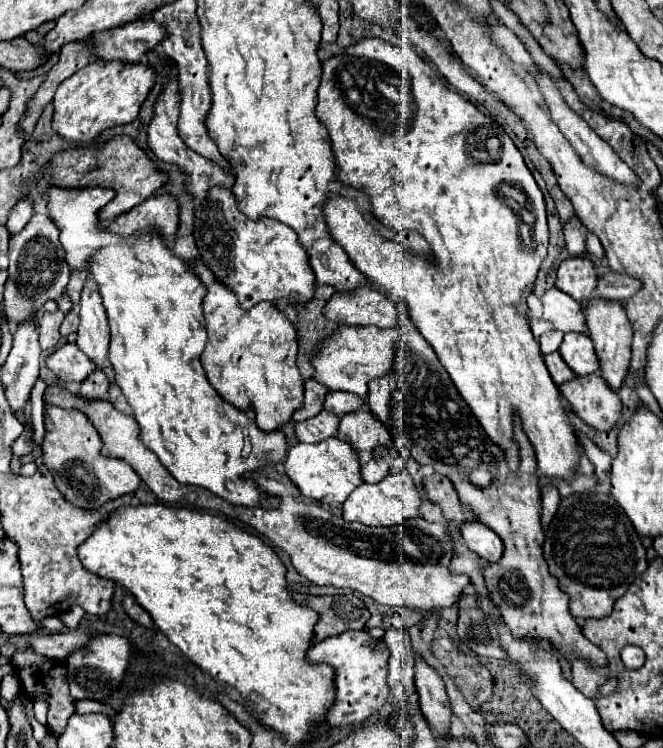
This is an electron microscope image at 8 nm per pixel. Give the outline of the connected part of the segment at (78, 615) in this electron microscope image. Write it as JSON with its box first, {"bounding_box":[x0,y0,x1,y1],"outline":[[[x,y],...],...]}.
{"bounding_box":[60,605,85,628],"outline":[[[74,605],[60,614],[60,619],[66,626],[76,626],[77,628],[84,614],[85,612],[80,606]]]}

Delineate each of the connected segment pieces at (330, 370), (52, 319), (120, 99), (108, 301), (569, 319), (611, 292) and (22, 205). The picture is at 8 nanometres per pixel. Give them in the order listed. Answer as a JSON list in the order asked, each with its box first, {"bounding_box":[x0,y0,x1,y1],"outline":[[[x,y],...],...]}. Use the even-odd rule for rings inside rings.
[{"bounding_box":[312,327,402,399],"outline":[[[338,327],[336,335],[326,339],[312,359],[314,377],[322,385],[332,391],[348,391],[362,399],[368,395],[368,383],[378,377],[386,377],[394,367],[398,341],[402,331],[398,327],[392,329],[376,329],[376,327]]]},{"bounding_box":[40,311,64,349],"outline":[[[54,311],[54,313],[44,313],[42,317],[42,325],[40,325],[40,345],[42,349],[52,349],[56,347],[56,343],[60,341],[60,325],[64,321],[64,313],[62,311]]]},{"bounding_box":[52,61,154,143],"outline":[[[112,61],[112,63],[90,63],[86,67],[82,67],[78,73],[74,73],[72,79],[66,79],[58,85],[56,95],[54,95],[54,115],[52,115],[52,129],[68,141],[76,141],[76,143],[94,143],[106,129],[112,129],[116,125],[128,125],[138,117],[140,105],[144,103],[148,91],[154,85],[154,71],[142,63],[122,63],[120,61]]]},{"bounding_box":[48,189,290,507],"outline":[[[48,189],[48,195],[48,209],[54,225],[60,229],[66,263],[72,269],[86,269],[100,285],[112,333],[110,363],[116,373],[116,385],[134,409],[142,443],[158,455],[160,463],[178,483],[200,485],[242,507],[280,507],[280,497],[266,495],[264,489],[258,489],[260,485],[254,479],[246,479],[244,475],[258,471],[260,467],[280,467],[284,463],[290,449],[284,431],[260,431],[252,409],[236,409],[232,403],[224,401],[208,381],[206,369],[200,363],[200,355],[208,341],[202,311],[202,299],[206,295],[204,283],[186,269],[186,261],[172,255],[162,237],[120,237],[98,225],[96,213],[112,199],[112,189]]]},{"bounding_box":[530,287,584,337],"outline":[[[552,287],[542,295],[542,317],[530,319],[532,333],[540,337],[544,331],[560,329],[560,331],[578,331],[584,333],[584,315],[580,303],[576,303],[570,295]]]},{"bounding_box":[596,271,640,301],"outline":[[[608,271],[604,275],[598,277],[598,285],[596,285],[596,297],[602,299],[612,299],[612,301],[624,301],[628,297],[632,297],[640,287],[640,281],[632,279],[632,277],[624,277],[620,273]]]},{"bounding_box":[6,199,34,235],"outline":[[[24,199],[24,201],[16,203],[14,209],[12,209],[12,213],[10,213],[10,217],[8,217],[8,223],[6,223],[8,233],[10,233],[10,235],[16,235],[18,231],[22,231],[24,225],[30,221],[32,213],[34,213],[34,209],[32,209],[30,201]]]}]

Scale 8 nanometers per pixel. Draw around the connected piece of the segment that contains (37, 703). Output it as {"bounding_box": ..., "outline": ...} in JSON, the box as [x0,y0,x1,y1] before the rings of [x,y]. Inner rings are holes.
{"bounding_box":[33,698,48,725],"outline":[[[40,698],[35,700],[33,703],[35,718],[40,724],[45,725],[47,722],[48,703]]]}

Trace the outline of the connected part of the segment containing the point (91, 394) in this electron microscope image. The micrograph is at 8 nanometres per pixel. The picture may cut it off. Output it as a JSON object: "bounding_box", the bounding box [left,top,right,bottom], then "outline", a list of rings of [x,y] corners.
{"bounding_box":[80,369,110,401],"outline":[[[96,369],[92,375],[88,375],[84,381],[82,381],[82,391],[80,391],[80,397],[88,399],[88,401],[94,401],[94,399],[104,399],[108,395],[108,389],[110,389],[110,381],[108,377]]]}

